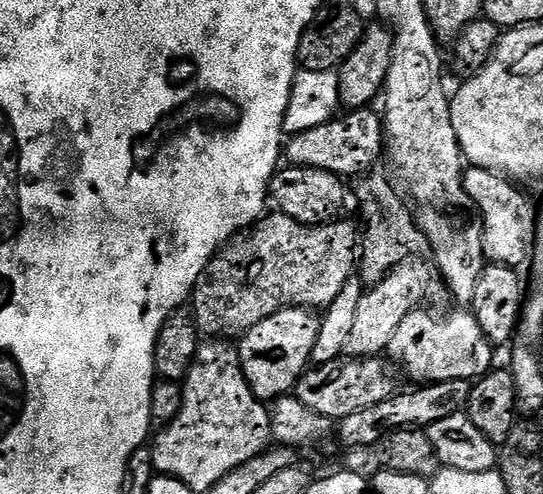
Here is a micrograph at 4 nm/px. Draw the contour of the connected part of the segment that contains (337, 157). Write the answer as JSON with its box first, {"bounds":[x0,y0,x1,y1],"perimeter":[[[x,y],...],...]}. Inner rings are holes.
{"bounds":[286,108,386,180],"perimeter":[[[372,108],[348,110],[318,128],[291,135],[286,142],[287,161],[294,166],[338,174],[344,180],[348,180],[351,174],[366,173],[386,150],[384,124],[381,115],[374,111]]]}

